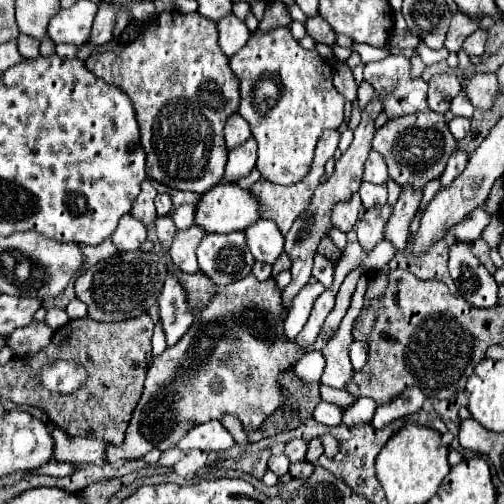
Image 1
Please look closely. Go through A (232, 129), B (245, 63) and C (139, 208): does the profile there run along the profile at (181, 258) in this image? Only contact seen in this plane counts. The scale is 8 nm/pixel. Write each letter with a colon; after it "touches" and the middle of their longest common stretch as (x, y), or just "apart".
A: apart
B: apart
C: apart

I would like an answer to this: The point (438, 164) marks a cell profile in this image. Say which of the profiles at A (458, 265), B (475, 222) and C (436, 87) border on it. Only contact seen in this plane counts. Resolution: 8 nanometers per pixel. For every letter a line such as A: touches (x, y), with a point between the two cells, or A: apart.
A: apart
B: apart
C: touches (437, 111)

